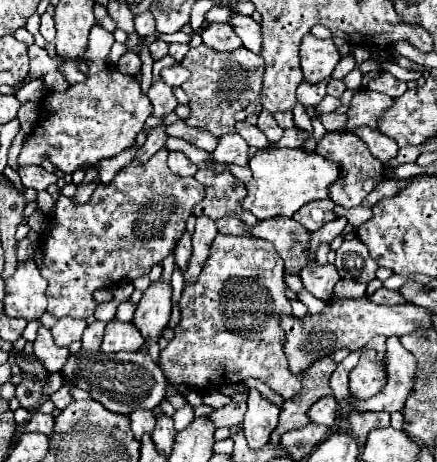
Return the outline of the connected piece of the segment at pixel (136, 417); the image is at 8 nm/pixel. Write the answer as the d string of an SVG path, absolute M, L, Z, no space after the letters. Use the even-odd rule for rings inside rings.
M143 409L133 411L131 413L131 429L133 429L133 435L135 435L137 441L141 441L145 433L151 435L153 429L155 429L155 415L153 415L153 411L143 411Z

